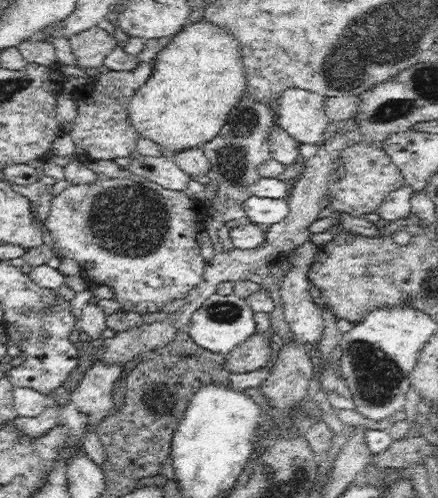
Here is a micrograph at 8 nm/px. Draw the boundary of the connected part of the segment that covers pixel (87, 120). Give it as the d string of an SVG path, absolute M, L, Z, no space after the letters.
M140 62L131 70L109 70L92 78L72 95L78 104L78 117L74 119L69 133L75 144L79 161L133 157L136 154L139 133L128 119L128 105L132 96L152 76L152 63Z

